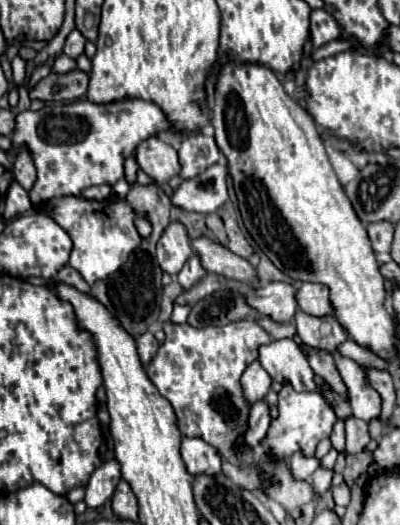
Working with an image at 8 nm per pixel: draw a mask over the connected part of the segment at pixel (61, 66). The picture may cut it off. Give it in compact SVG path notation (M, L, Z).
M62 53L62 55L56 57L56 61L54 61L54 65L52 65L52 71L54 71L54 73L68 73L68 71L72 71L74 67L76 67L76 61L70 59L70 57L66 57L66 55Z

